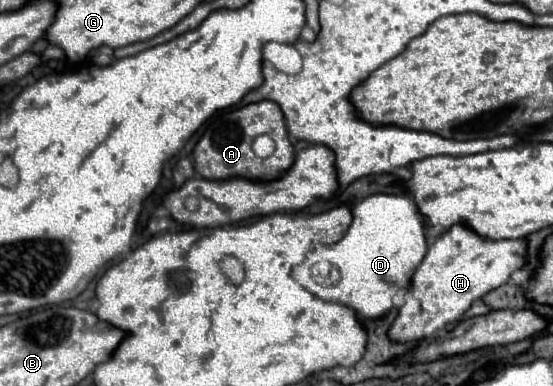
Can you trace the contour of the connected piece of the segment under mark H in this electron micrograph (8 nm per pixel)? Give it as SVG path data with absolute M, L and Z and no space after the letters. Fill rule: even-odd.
M456 224L442 236L438 236L430 246L410 278L410 288L406 290L406 302L398 310L396 320L388 330L392 342L414 342L420 338L430 338L438 330L456 322L474 300L482 298L486 292L506 284L516 268L522 268L526 260L526 240L480 240L470 228Z

